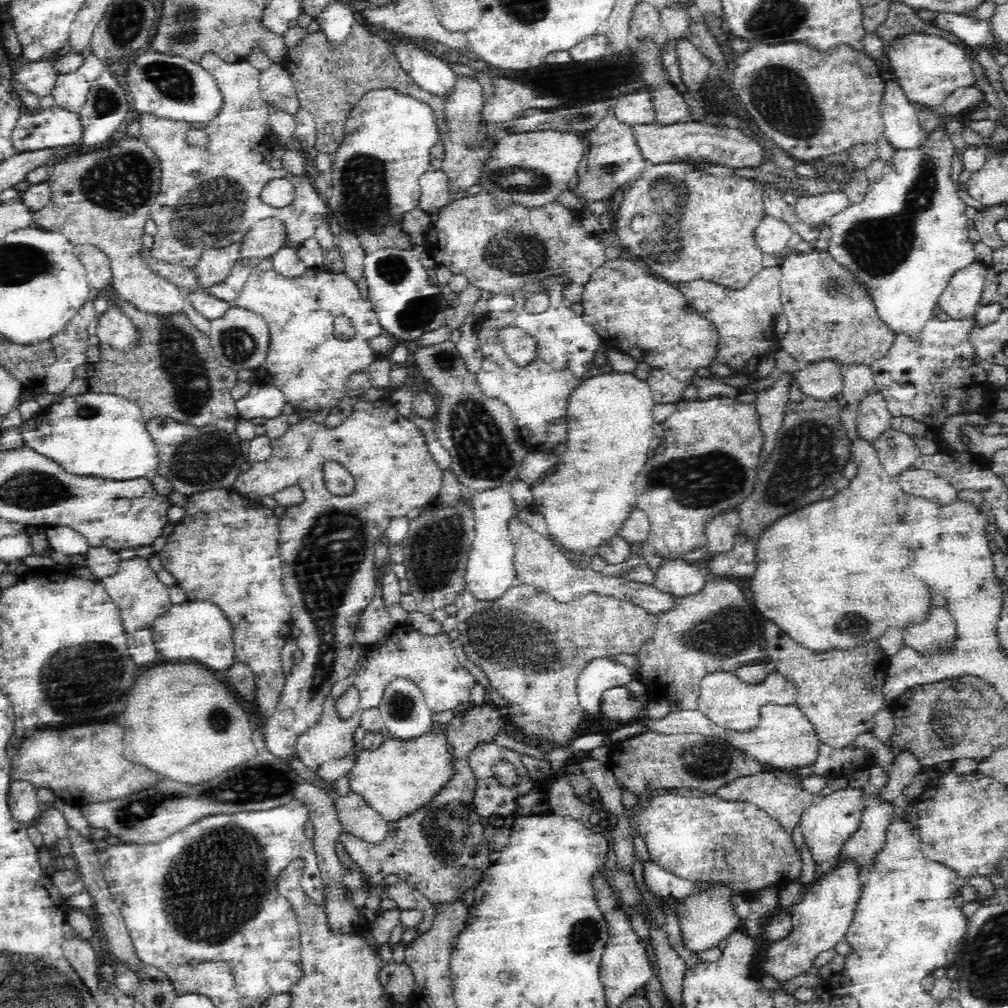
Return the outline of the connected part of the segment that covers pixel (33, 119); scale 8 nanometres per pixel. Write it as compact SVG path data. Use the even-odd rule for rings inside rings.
M57 105L52 108L44 108L44 110L38 108L33 111L25 111L18 117L17 126L12 134L12 143L17 149L17 153L80 146L84 141L86 128L79 111L65 110Z

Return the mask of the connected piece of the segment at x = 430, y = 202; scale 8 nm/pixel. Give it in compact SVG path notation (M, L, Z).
M428 169L422 173L419 183L421 184L420 209L431 214L448 205L450 192L447 192L447 176L442 169Z

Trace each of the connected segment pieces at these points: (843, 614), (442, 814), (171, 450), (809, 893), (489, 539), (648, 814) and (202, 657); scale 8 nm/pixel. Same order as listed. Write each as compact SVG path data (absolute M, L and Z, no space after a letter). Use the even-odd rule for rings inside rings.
M856 434L850 441L851 460L858 466L857 475L850 480L848 487L839 490L833 497L804 506L793 513L780 517L766 527L755 541L755 572L750 580L750 598L756 611L766 621L774 620L794 642L811 649L845 649L872 639L882 637L888 628L902 628L906 624L918 622L928 611L928 592L924 584L914 578L910 566L896 562L896 554L888 550L886 538L890 540L890 530L886 524L886 510L894 504L896 494L904 494L900 485L892 480L883 469L878 451L870 439ZM894 592L896 606L882 606L876 610L870 606L858 606L866 602L888 602Z
M482 704L456 715L443 727L450 766L448 778L428 802L398 820L388 821L382 842L368 842L350 832L340 831L338 839L366 871L368 886L379 884L382 878L394 874L416 885L431 901L449 901L468 888L475 888L482 880L485 870L493 862L488 857L490 850L483 842L485 826L480 823L480 815L474 806L477 778L470 767L469 754L479 742L494 741L494 734L501 729L502 718L497 708Z
M166 415L150 418L146 426L158 449L156 472L168 480L174 491L187 495L199 490L233 486L240 464L244 462L242 439L235 430L220 429L213 424L196 426Z
M840 857L832 865L830 870L826 869L824 874L804 886L799 899L787 910L793 924L790 936L770 944L766 954L761 957L761 962L753 970L761 967L761 971L772 973L783 984L792 977L807 972L812 967L812 961L821 952L834 949L838 942L845 940L862 894L865 871L858 859L852 857Z
M508 485L483 491L470 489L466 496L472 497L475 518L475 535L465 572L467 589L482 600L500 598L513 585L519 583L515 568L516 547L510 531L510 520L518 512L518 506Z
M662 792L655 796L642 814L637 816L638 818L638 829L639 834L644 839L647 844L647 850L649 852L649 860L667 870L668 872L674 873L678 876L682 876L688 880L697 881L698 879L725 879L726 882L730 881L730 885L736 886L738 890L746 892L747 894L753 893L754 891L764 888L767 884L772 883L786 883L787 881L794 881L795 878L800 874L800 869L802 866L801 857L795 853L793 847L793 837L784 832L784 829L780 827L780 824L774 820L771 816L768 816L767 812L760 810L754 804L749 802L737 801L737 800L724 800L720 796L713 795L702 795L690 793L690 796L686 794L680 794L680 792Z
M186 599L180 604L171 604L166 613L156 618L152 629L155 645L164 660L198 661L218 673L236 661L234 627L218 604L207 600Z

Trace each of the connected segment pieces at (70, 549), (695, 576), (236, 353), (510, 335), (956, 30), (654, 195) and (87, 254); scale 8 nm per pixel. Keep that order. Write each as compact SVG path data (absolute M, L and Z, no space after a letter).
M46 526L41 531L47 534L49 547L58 553L68 557L72 554L84 556L84 552L88 550L87 538L70 526Z
M665 559L657 571L654 587L669 595L692 596L703 592L710 580L692 563L680 559Z
M233 306L226 316L210 320L210 343L219 363L227 369L238 371L242 368L251 370L262 364L269 348L269 326L258 313Z
M516 323L496 327L495 335L506 358L518 368L528 368L540 357L540 342Z
M948 10L934 11L933 15L925 20L930 26L953 32L966 45L974 47L988 47L991 52L997 52L991 41L990 33L987 29L986 21L978 21L968 17L964 13L952 12Z
M668 163L660 164L658 166L647 166L646 169L640 174L633 188L626 192L624 200L618 208L618 214L616 214L616 228L618 228L618 242L620 247L630 252L632 256L640 256L651 272L654 272L656 276L662 278L669 283L677 284L679 282L690 282L691 280L702 279L705 281L714 281L722 283L730 288L736 290L742 290L746 288L764 270L762 265L762 256L764 253L758 248L756 241L753 237L753 228L757 218L760 218L764 214L764 204L762 203L762 196L759 193L758 185L749 178L740 176L724 176L718 177L705 171L702 171L689 163Z
M90 243L75 244L73 245L73 251L84 263L87 281L94 293L106 287L113 278L114 272L112 257L108 255L108 251Z

